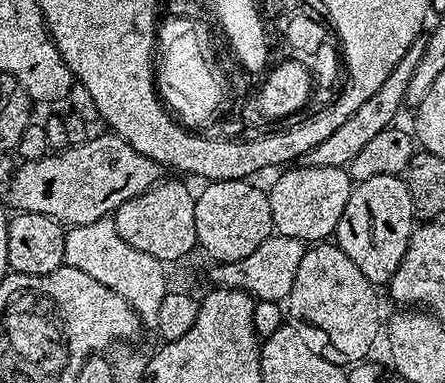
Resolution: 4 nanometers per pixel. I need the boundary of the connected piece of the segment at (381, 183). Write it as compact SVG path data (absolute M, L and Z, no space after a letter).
M395 174L370 176L370 180L353 185L342 220L336 225L334 242L346 252L346 256L350 256L350 260L354 260L354 264L358 264L366 280L373 284L387 284L406 256L413 229L414 215L407 181Z

